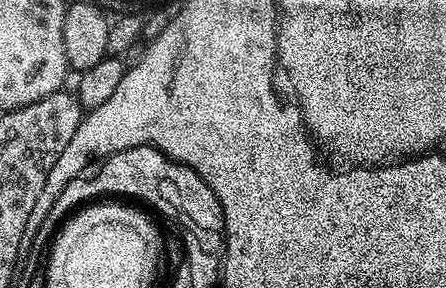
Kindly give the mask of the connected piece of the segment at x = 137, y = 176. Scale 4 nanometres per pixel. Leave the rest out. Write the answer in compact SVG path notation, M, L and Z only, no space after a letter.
M151 144L120 150L116 154L106 157L97 165L97 168L98 173L95 176L90 176L91 174L77 176L72 182L68 182L68 186L64 186L64 190L60 190L60 198L56 198L56 202L52 202L52 210L48 210L40 230L36 230L34 235L35 245L49 245L52 234L58 232L60 225L71 213L97 201L99 198L135 196L136 199L143 200L143 205L156 210L154 194L158 194L158 184L164 180L164 174L160 176L158 170L170 170L168 176L174 176L174 178L176 178L176 174L182 174L182 182L198 182L198 194L204 194L204 198L206 198L206 192L210 188L204 182L204 178L200 178L200 174L196 174L188 166L178 163L177 160L171 160L159 148L153 148Z

